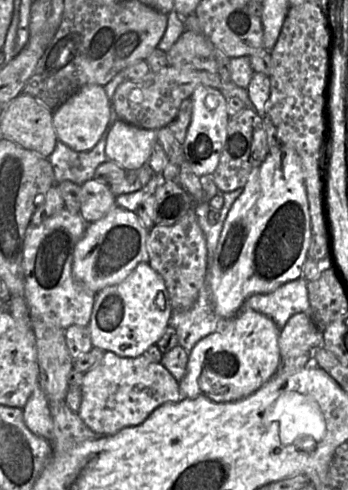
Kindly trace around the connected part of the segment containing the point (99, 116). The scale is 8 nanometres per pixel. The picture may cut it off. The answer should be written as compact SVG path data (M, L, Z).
M86 85L52 114L53 127L60 142L74 151L89 151L98 143L110 118L110 101L100 85Z

